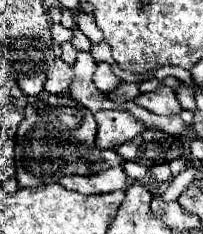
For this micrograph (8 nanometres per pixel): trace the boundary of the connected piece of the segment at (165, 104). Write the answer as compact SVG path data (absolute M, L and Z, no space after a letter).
M158 87L150 93L142 93L134 99L136 105L148 109L154 115L176 115L180 113L180 101L174 95L174 89L170 87Z

